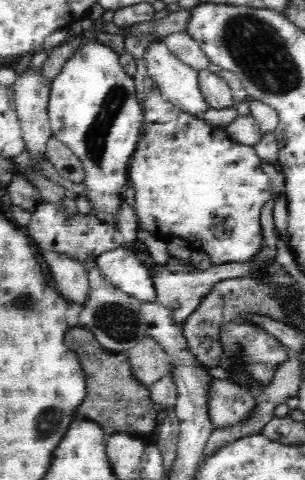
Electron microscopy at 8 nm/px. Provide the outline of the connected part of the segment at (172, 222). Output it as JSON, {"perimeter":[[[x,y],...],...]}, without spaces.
{"perimeter":[[[156,85],[147,90],[144,117],[146,131],[129,169],[135,191],[132,208],[136,216],[136,236],[130,243],[130,249],[149,271],[153,281],[157,265],[144,241],[138,238],[139,233],[148,233],[163,240],[167,237],[184,239],[190,244],[191,252],[207,253],[213,266],[233,262],[247,265],[263,250],[259,219],[264,204],[273,197],[269,175],[260,168],[260,158],[254,146],[242,145],[230,138],[216,139],[210,122],[180,111],[179,107],[163,98]]]}

